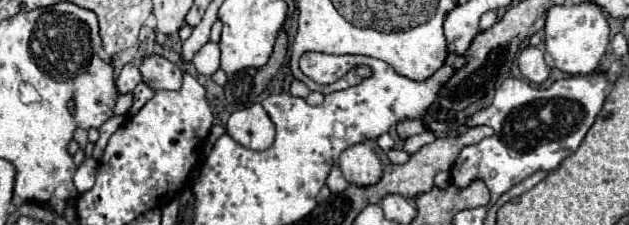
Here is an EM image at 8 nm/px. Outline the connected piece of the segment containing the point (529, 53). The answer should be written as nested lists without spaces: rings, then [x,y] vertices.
[[[526,45],[520,51],[518,69],[532,83],[544,83],[550,77],[550,67],[546,65],[542,51],[538,47],[532,47],[532,45]]]

